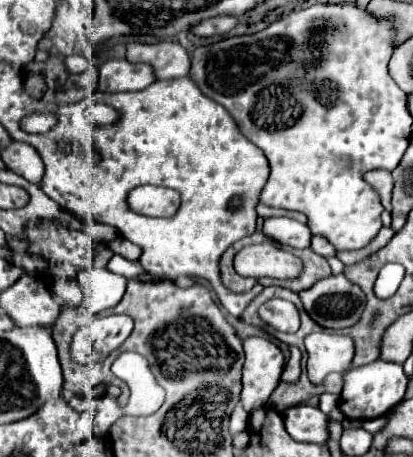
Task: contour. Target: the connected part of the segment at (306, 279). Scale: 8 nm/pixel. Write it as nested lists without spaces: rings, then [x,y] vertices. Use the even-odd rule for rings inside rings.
[[[293,250],[295,256],[299,256],[305,264],[305,270],[299,278],[295,280],[275,280],[275,278],[261,278],[259,282],[263,286],[267,286],[267,300],[271,298],[277,298],[277,294],[285,294],[285,298],[289,298],[291,302],[297,304],[297,296],[295,292],[301,292],[301,290],[307,290],[309,286],[313,286],[317,280],[321,278],[327,278],[331,274],[331,268],[327,264],[327,260],[319,254],[315,254],[313,250]],[[283,286],[283,288],[279,288]],[[291,288],[291,290],[287,290]]]

